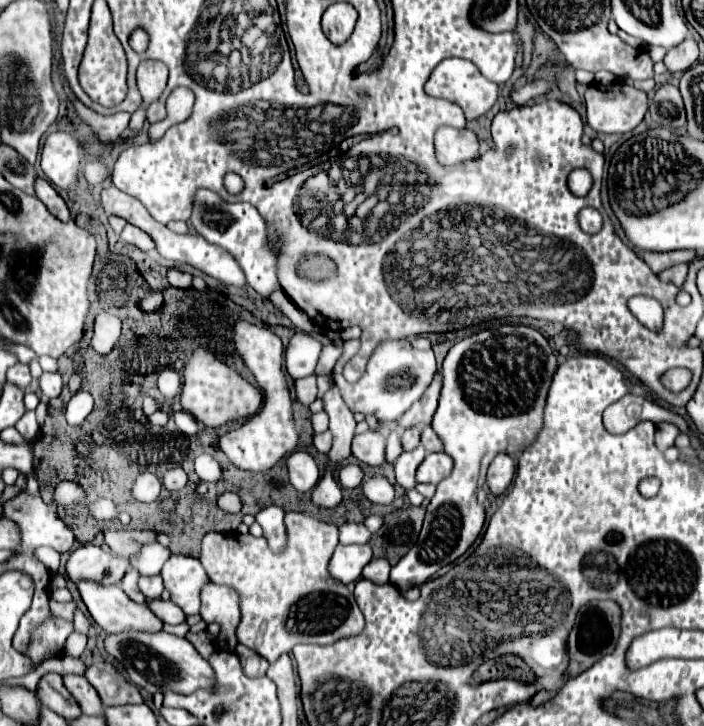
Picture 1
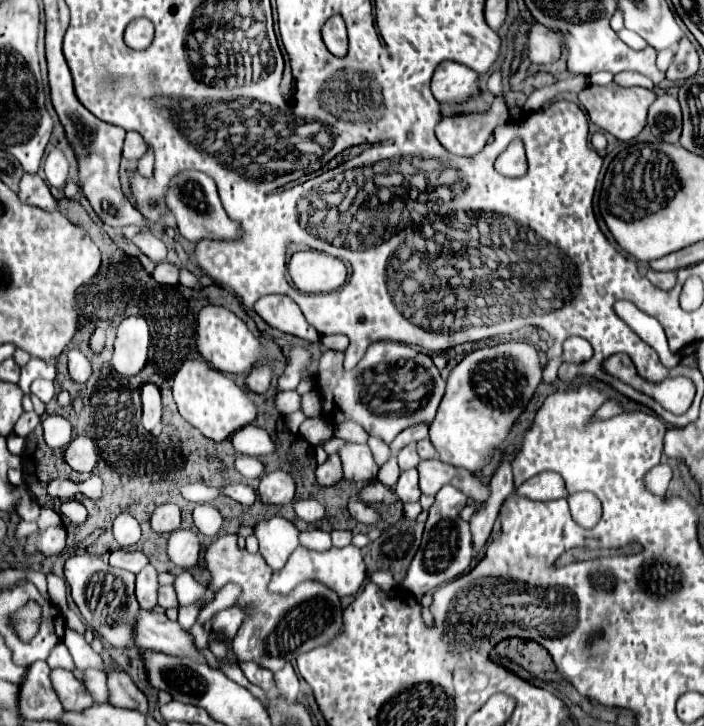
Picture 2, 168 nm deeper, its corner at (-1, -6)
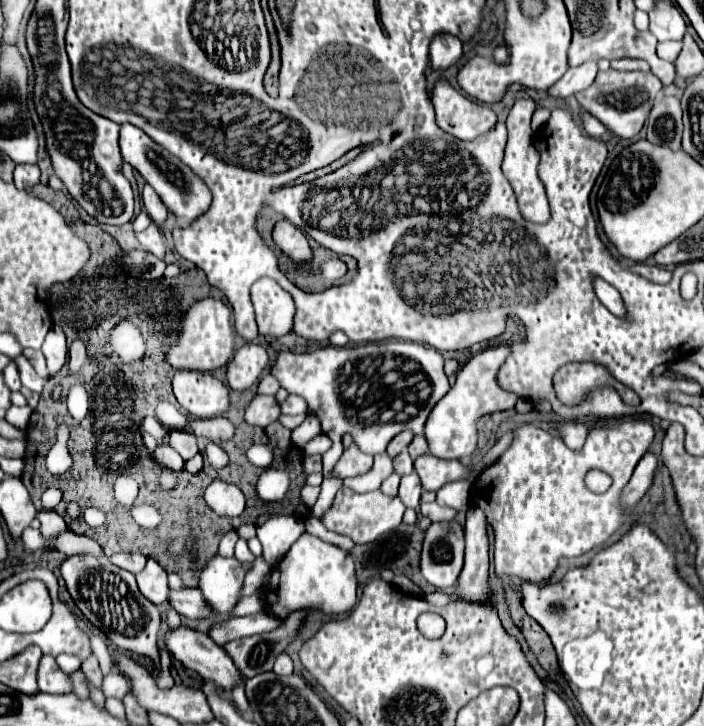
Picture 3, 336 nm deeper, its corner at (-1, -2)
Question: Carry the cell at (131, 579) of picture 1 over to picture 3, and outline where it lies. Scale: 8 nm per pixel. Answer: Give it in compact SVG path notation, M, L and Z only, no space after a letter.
M149 558L143 572L137 574L137 584L143 596L151 600L155 606L167 602L167 594L169 594L167 572L153 558Z

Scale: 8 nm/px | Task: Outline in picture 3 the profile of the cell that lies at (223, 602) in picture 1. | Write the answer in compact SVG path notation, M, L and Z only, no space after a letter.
M307 532L299 536L295 546L291 546L291 550L283 556L279 566L275 566L269 578L267 608L281 620L297 610L317 610L327 616L345 614L355 606L355 600L357 578L351 554Z

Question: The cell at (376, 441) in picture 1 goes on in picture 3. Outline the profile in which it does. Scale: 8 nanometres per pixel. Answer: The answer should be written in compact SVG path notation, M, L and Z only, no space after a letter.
M351 444L343 456L339 458L339 462L333 468L333 476L335 478L349 478L349 476L359 476L365 474L367 470L371 470L373 466L373 456L363 454L355 444Z

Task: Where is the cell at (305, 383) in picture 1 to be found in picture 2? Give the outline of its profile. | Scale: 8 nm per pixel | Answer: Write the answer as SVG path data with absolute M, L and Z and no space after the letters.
M279 392L277 394L277 408L287 416L295 410L301 410L301 394L299 392Z

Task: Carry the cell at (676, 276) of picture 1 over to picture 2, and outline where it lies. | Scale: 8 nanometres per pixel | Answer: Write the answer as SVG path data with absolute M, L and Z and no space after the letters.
M649 270L645 276L647 276L655 286L659 286L659 288L663 288L663 290L671 290L671 288L675 286L675 282L677 282L677 274L675 274L675 272L655 272L655 270Z

